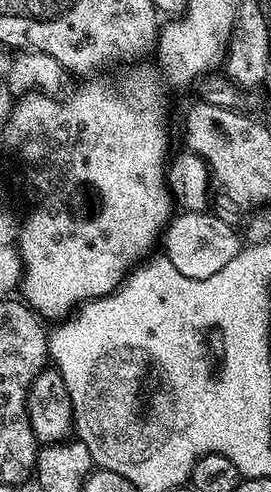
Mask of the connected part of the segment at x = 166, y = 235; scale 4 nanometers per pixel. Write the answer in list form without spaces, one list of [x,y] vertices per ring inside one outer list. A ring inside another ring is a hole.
[[[180,212],[169,221],[162,235],[162,250],[164,246],[163,253],[172,261],[174,268],[182,272],[182,276],[202,280],[214,276],[214,272],[222,272],[222,268],[226,268],[226,264],[238,256],[242,249],[242,238],[236,232],[215,212]]]

